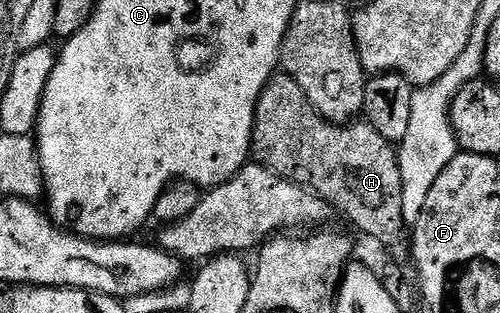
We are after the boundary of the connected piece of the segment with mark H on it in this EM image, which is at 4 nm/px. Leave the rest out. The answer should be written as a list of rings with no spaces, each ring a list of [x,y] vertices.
[[[277,73],[265,85],[256,106],[250,155],[274,174],[321,195],[370,238],[381,239],[388,247],[398,246],[403,239],[405,242],[397,148],[367,121],[337,125],[322,118],[292,76]]]

